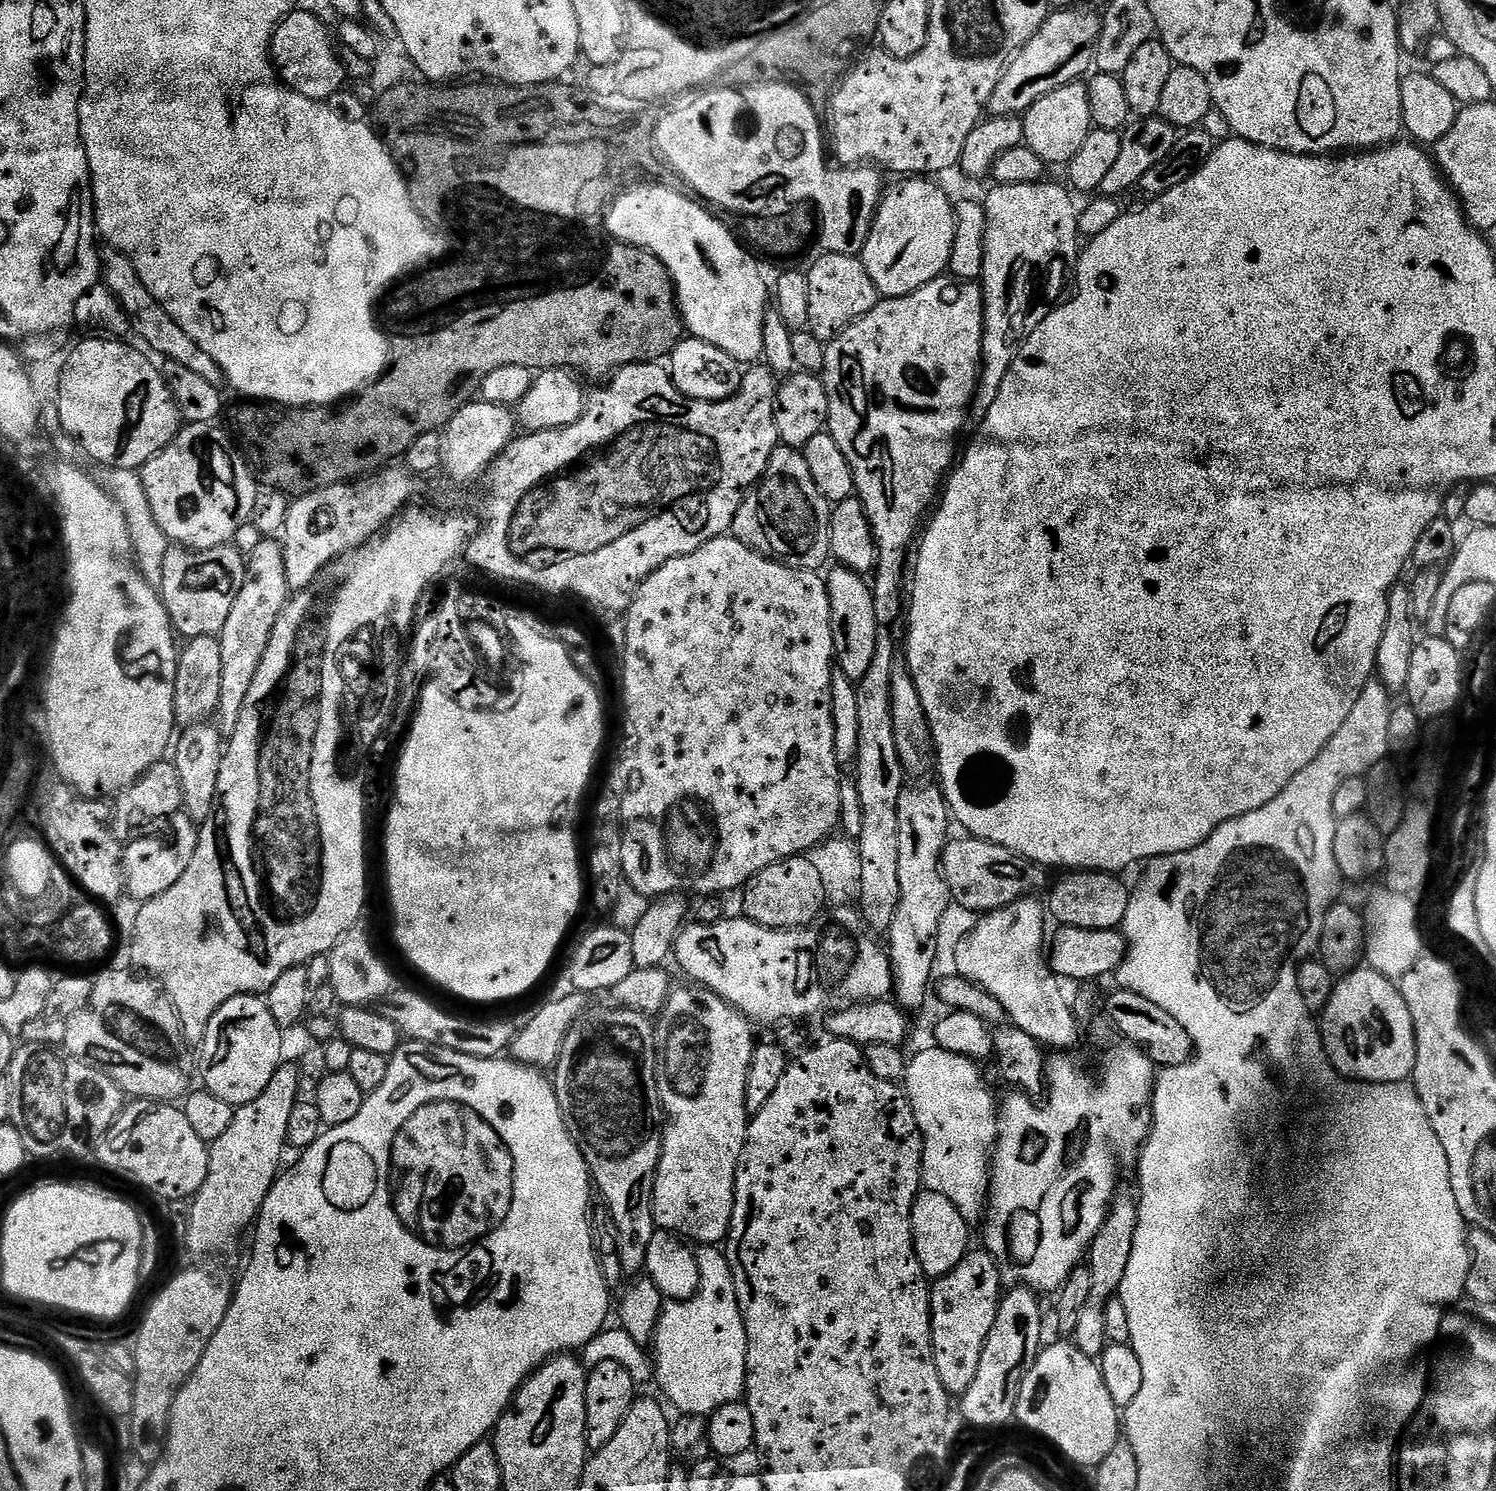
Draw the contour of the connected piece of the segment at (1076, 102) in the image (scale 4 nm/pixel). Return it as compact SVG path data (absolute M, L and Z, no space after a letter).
M1075 80L1066 86L1058 86L1058 90L1050 90L1050 94L1038 98L1038 102L1034 102L1034 106L1030 106L1027 112L1023 113L1022 119L1023 147L1034 150L1034 154L1038 154L1038 158L1042 158L1046 166L1067 166L1074 154L1078 154L1079 148L1086 143L1086 138L1094 127L1087 83Z

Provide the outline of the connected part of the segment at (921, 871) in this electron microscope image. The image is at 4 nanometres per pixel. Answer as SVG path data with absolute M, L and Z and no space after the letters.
M916 784L913 788L912 785L905 787L898 802L898 890L900 897L897 909L894 910L894 918L886 933L886 951L888 961L892 964L894 1000L904 1010L923 1006L924 999L928 996L928 979L932 980L934 976L932 963L935 960L938 922L950 903L948 883L944 881L944 873L940 871L940 855L950 839L948 820L950 824L948 804L939 787L927 788L924 784Z

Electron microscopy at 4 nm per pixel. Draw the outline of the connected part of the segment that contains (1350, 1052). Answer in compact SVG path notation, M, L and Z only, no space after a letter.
M1360 966L1341 975L1319 1013L1320 1036L1324 1039L1323 1055L1327 1063L1349 1082L1361 1084L1403 1084L1411 1077L1416 1061L1416 1035L1410 1006L1402 998L1395 979L1388 979L1369 966Z

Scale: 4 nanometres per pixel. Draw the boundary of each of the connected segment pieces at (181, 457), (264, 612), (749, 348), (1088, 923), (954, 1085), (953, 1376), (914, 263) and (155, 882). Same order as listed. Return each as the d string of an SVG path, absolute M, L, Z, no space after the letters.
M185 423L163 450L142 469L146 498L153 510L154 520L173 545L191 549L193 553L205 552L212 547L227 545L235 531L251 521L254 498L258 487L257 477L247 460L238 451L233 437L215 423Z
M264 538L252 553L246 556L244 581L242 590L234 598L234 606L230 606L230 614L218 633L222 646L222 690L218 694L218 706L214 713L214 723L221 737L227 738L234 734L234 726L238 726L238 718L242 714L242 705L246 703L246 694L254 682L254 674L258 672L258 662L266 652L266 642L274 630L274 622L278 622L278 614L282 614L285 604L290 599L290 589L286 582L286 562L281 543L274 538Z
M640 184L629 192L623 192L606 209L603 227L607 235L613 241L645 248L663 262L676 285L676 303L680 305L680 315L689 337L718 346L718 350L730 354L730 358L742 366L755 365L764 355L762 326L764 315L770 311L770 284L764 281L759 262L751 256L753 253L736 241L735 234L722 221L704 212L705 205L691 195L683 196L660 184Z
M1072 870L1056 885L1047 889L1046 912L1065 928L1110 928L1119 929L1124 922L1126 906L1130 895L1129 885L1120 881L1119 875L1110 872L1093 872L1091 870Z
M935 1046L924 1048L904 1066L903 1091L912 1108L916 1129L920 1132L920 1182L927 1191L942 1194L960 1211L964 1220L981 1219L986 1208L986 1193L990 1187L990 1156L988 1136L984 1131L994 1124L994 1100L980 1077L977 1061L959 1056Z
M969 1251L968 1255L954 1266L945 1276L939 1277L931 1285L929 1302L929 1324L932 1331L932 1361L934 1370L949 1397L959 1398L974 1380L974 1370L978 1370L978 1358L981 1357L982 1346L986 1342L986 1334L990 1334L990 1326L994 1324L996 1308L1002 1295L1002 1272L995 1260L987 1251Z
M900 178L897 184L883 189L880 205L876 207L876 216L872 219L872 229L864 243L862 259L874 286L881 297L905 296L926 282L937 280L948 272L950 250L954 250L954 230L956 229L956 210L953 197L948 197L928 178Z
M181 810L170 818L174 832L174 842L164 842L160 838L140 838L129 845L126 844L123 854L121 871L124 873L125 891L131 895L136 902L143 902L174 886L185 873L190 858L194 856L199 840L199 827L188 813Z

